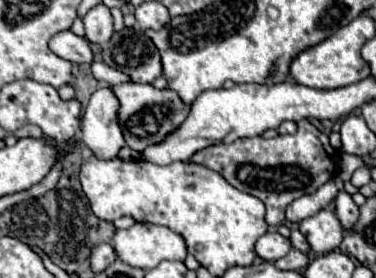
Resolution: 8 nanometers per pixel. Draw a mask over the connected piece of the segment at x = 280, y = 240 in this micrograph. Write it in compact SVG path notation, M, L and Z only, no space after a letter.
M266 232L264 236L260 236L256 240L256 254L262 258L262 260L268 260L268 262L274 262L282 256L288 254L288 250L292 248L290 240L280 236L278 232Z

